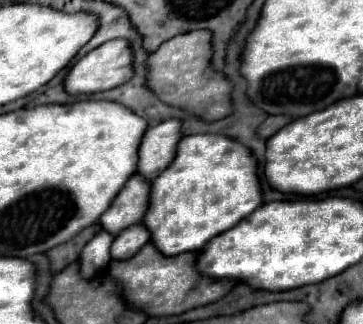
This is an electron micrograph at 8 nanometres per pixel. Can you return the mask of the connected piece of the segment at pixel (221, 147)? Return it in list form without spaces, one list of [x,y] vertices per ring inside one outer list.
[[[190,135],[190,137],[180,139],[180,143],[176,147],[174,163],[170,163],[170,167],[166,171],[162,171],[152,181],[152,187],[150,187],[150,203],[148,203],[148,209],[146,209],[146,213],[144,213],[144,217],[142,217],[140,223],[146,223],[146,229],[150,231],[150,243],[158,251],[162,251],[164,257],[174,257],[174,255],[180,255],[180,253],[186,253],[186,251],[200,251],[200,247],[204,247],[212,237],[216,237],[216,235],[232,229],[238,221],[242,221],[246,215],[250,215],[260,205],[262,205],[262,195],[260,195],[260,183],[258,183],[258,177],[256,177],[256,159],[252,157],[250,149],[246,149],[238,141],[234,141],[230,137],[224,137],[224,135]]]

